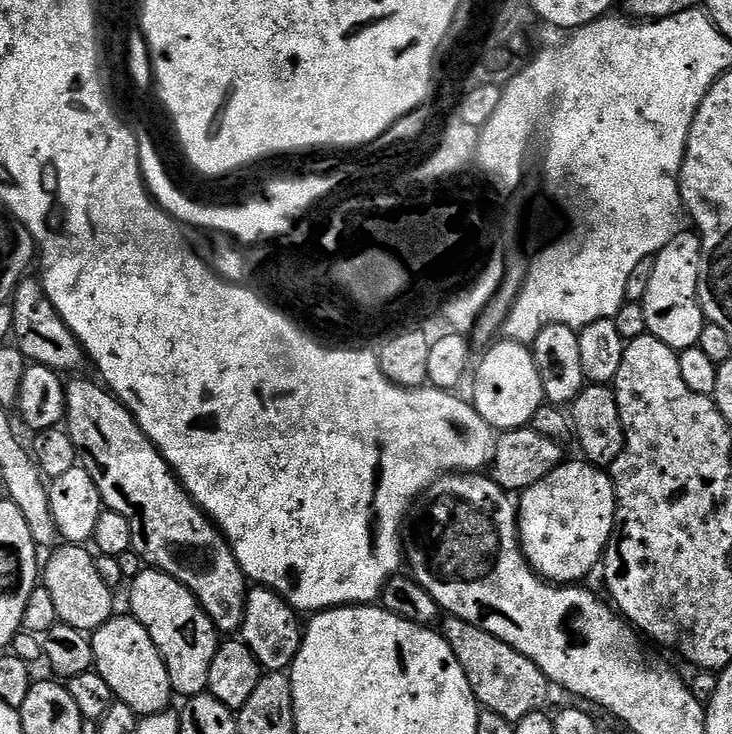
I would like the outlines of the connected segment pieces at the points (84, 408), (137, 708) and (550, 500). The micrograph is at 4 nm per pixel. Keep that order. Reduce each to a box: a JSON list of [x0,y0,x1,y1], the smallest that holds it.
[[64,379,250,633],[91,614,174,717],[518,459,616,586]]

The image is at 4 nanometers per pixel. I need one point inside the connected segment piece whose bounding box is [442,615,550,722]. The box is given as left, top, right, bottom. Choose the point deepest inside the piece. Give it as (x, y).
(504, 682)

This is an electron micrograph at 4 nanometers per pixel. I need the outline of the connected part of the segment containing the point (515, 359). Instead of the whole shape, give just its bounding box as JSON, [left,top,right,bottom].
[471,338,545,430]

